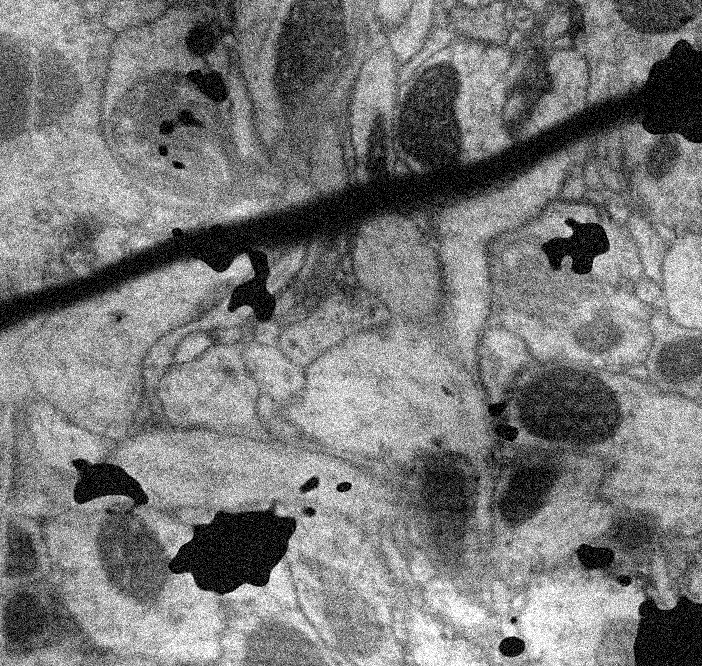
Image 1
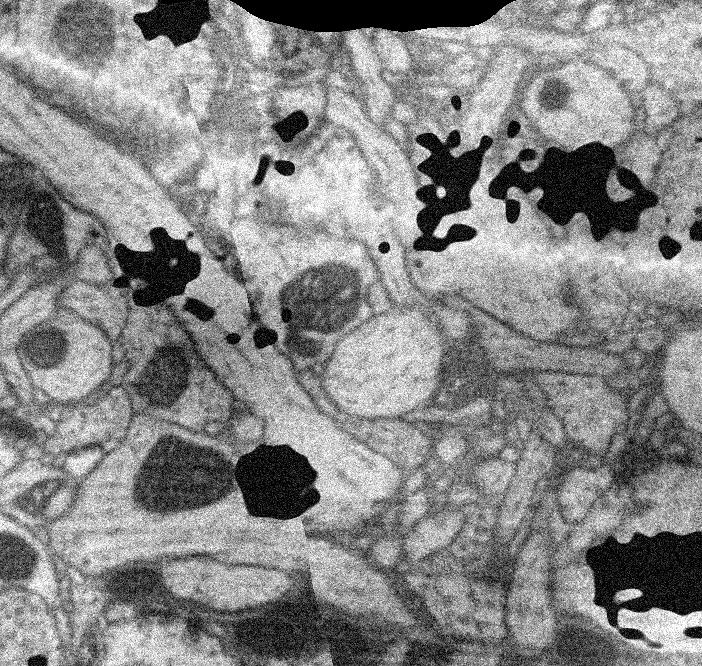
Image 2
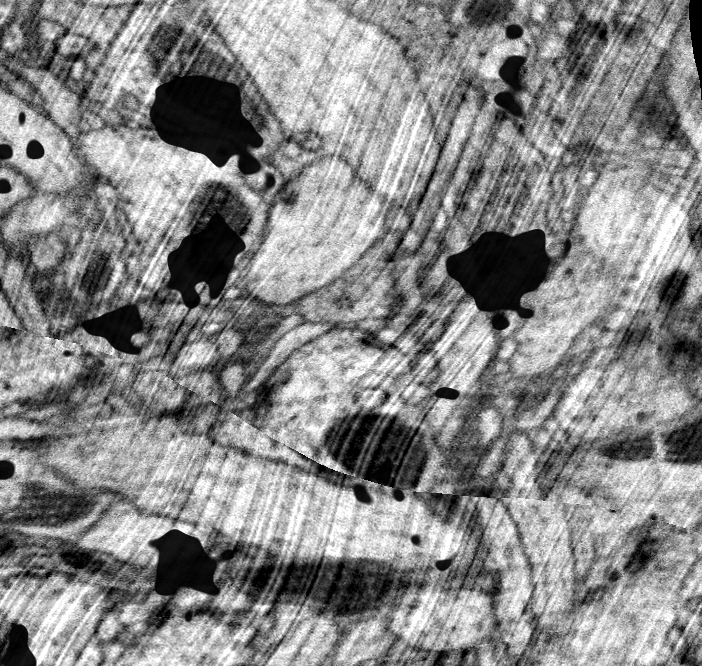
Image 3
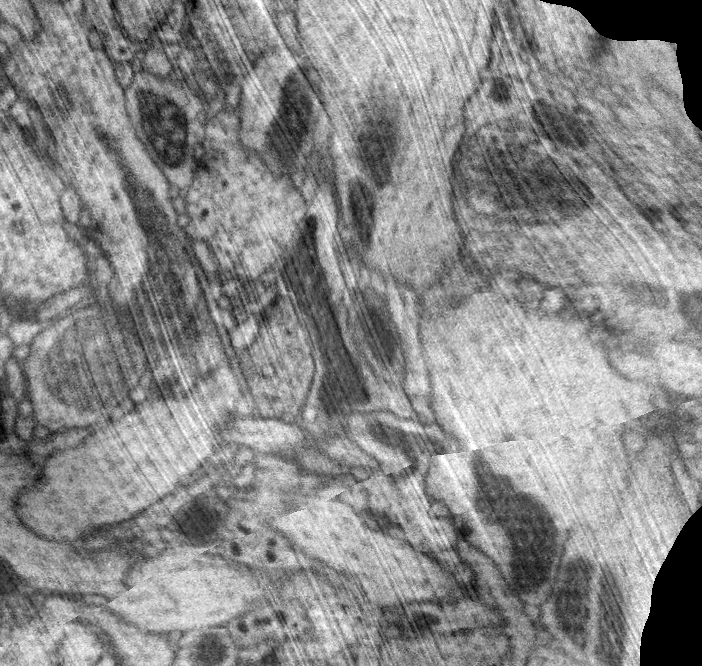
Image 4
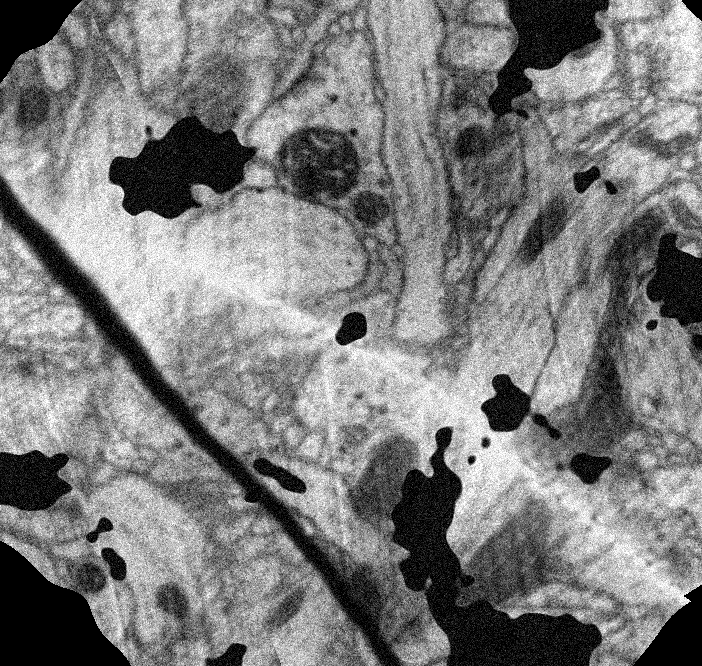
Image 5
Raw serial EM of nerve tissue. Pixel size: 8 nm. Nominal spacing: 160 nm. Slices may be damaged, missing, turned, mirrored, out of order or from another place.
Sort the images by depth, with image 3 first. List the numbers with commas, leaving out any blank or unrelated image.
3, 5, 2, 1, 4

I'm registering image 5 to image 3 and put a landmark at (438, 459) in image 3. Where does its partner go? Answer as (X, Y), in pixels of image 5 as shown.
(355, 532)

